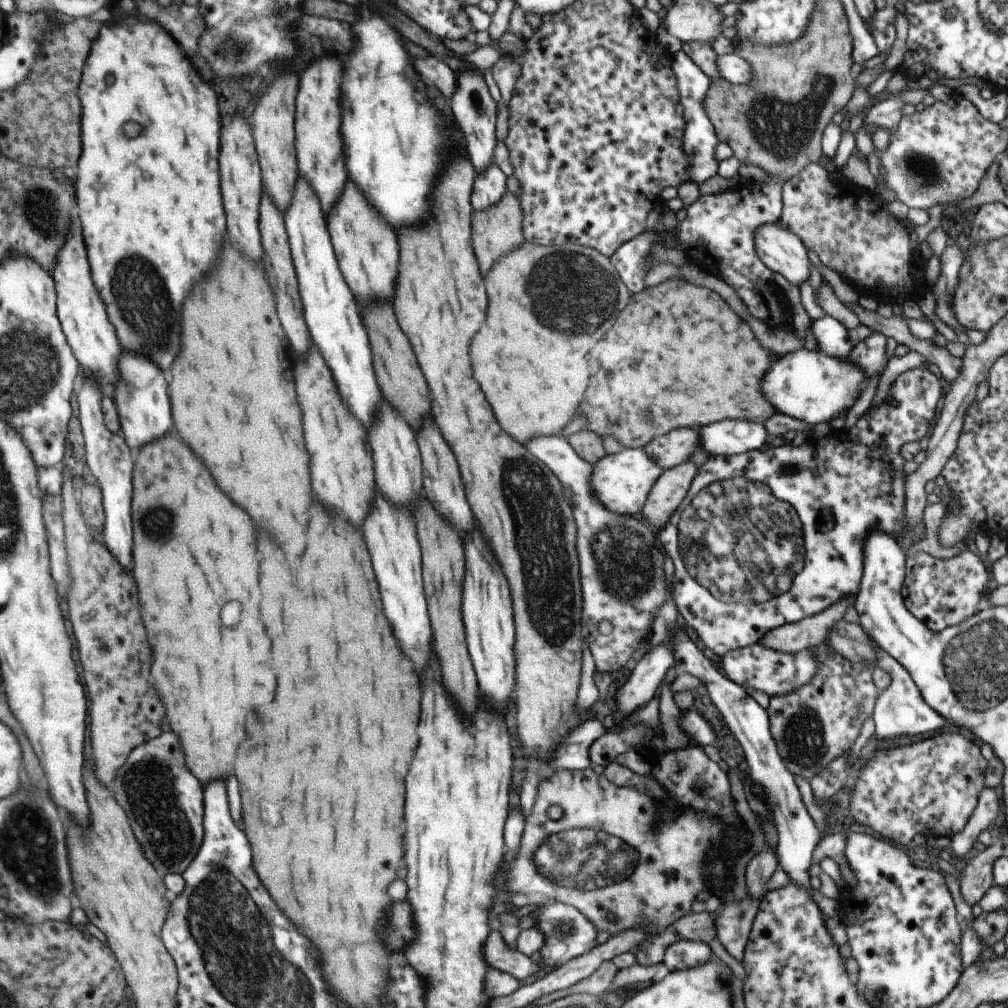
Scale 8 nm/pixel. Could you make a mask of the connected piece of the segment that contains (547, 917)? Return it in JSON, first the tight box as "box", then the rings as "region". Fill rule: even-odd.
{"box":[529,902,595,971],"region":[[[557,902],[547,903],[529,914],[534,919],[533,926],[536,926],[544,936],[541,948],[533,954],[539,961],[542,971],[556,969],[572,958],[588,953],[595,946],[595,927],[592,921],[574,906]]]}

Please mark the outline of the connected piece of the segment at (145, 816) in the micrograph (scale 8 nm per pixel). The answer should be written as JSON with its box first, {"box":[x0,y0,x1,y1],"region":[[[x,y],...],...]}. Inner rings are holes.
{"box":[115,731,205,874],"region":[[[175,731],[164,732],[133,749],[116,776],[115,798],[129,810],[135,834],[145,846],[147,858],[161,874],[183,874],[199,854],[205,838],[205,794],[203,784],[185,764],[181,737]],[[161,820],[161,828],[159,828]]]}

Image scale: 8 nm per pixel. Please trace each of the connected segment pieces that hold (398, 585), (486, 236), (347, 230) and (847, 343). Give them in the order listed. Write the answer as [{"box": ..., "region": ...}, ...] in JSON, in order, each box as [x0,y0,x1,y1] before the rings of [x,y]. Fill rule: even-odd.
[{"box":[361,494,431,672],"region":[[[377,494],[377,506],[373,506],[373,514],[369,514],[369,522],[365,522],[361,530],[365,534],[365,542],[369,542],[369,554],[373,554],[373,570],[377,570],[377,586],[381,586],[385,616],[389,618],[393,634],[397,634],[397,642],[401,642],[405,656],[413,660],[417,672],[421,672],[429,658],[431,626],[421,588],[421,558],[411,514],[407,508],[385,502],[385,498]]]},{"box":[473,191,525,274],"region":[[[508,191],[499,204],[477,212],[477,218],[473,218],[473,246],[477,246],[477,262],[481,262],[481,274],[489,270],[493,260],[504,256],[525,241],[522,237],[522,220],[523,214],[517,196]]]},{"box":[328,180,397,302],"region":[[[349,180],[349,190],[345,190],[345,198],[341,198],[333,207],[328,217],[328,229],[333,236],[333,244],[337,256],[341,258],[341,270],[345,274],[345,282],[349,282],[349,290],[357,294],[359,302],[373,298],[391,298],[393,296],[393,278],[397,264],[397,244],[393,230],[381,222],[377,210],[369,206],[365,196],[357,190],[357,184]]]},{"box":[810,315,855,358],"region":[[[824,315],[818,320],[812,320],[810,330],[815,338],[817,350],[824,355],[845,358],[853,348],[855,339],[852,333],[830,316]]]}]

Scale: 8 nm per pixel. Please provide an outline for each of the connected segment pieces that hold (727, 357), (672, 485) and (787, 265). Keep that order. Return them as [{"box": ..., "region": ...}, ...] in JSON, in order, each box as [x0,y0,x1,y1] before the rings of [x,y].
[{"box":[575,280,777,449],"region":[[[666,280],[652,287],[646,287],[641,292],[631,294],[628,304],[617,315],[616,321],[608,328],[595,346],[585,354],[587,360],[587,372],[589,372],[589,384],[582,394],[575,409],[575,416],[585,416],[584,428],[593,431],[599,438],[614,437],[623,449],[641,448],[652,440],[653,437],[661,436],[676,428],[699,428],[699,424],[711,424],[723,418],[739,418],[752,423],[763,424],[775,413],[775,408],[767,402],[761,392],[761,380],[765,370],[769,370],[769,362],[773,364],[777,355],[764,350],[759,346],[749,326],[743,321],[717,293],[702,287],[685,282],[684,280]]]},{"box":[638,460,697,530],"region":[[[687,460],[674,467],[663,469],[653,484],[638,517],[647,521],[655,530],[663,528],[666,520],[683,500],[697,472],[697,466]]]},{"box":[755,223,809,285],"region":[[[778,223],[762,224],[755,228],[756,254],[766,267],[799,285],[809,276],[809,258],[802,240]]]}]

